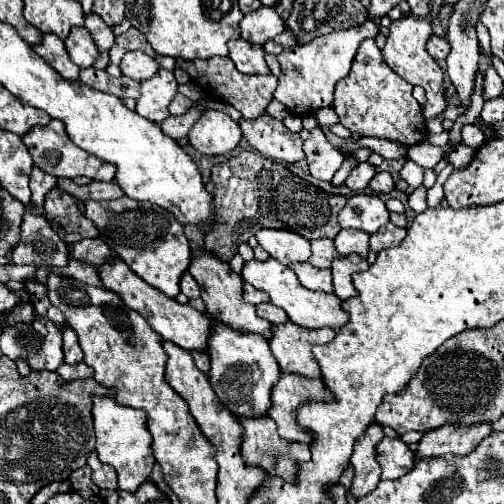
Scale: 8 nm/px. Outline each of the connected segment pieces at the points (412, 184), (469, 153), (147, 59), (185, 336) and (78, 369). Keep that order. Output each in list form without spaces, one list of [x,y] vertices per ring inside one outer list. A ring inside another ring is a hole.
[[[407,158],[399,174],[401,174],[401,178],[405,178],[405,182],[409,184],[409,188],[405,190],[405,194],[411,194],[417,186],[421,186],[421,166],[417,166],[413,160]]]
[[[459,146],[457,150],[453,150],[449,154],[449,164],[455,168],[455,170],[465,170],[475,158],[475,150],[473,148],[467,148],[467,146]]]
[[[127,52],[121,60],[121,72],[133,80],[147,80],[151,76],[157,74],[159,70],[159,62],[153,56],[147,56],[145,52]]]
[[[117,256],[103,262],[97,268],[97,274],[99,274],[103,286],[107,290],[115,292],[125,302],[125,306],[129,306],[131,310],[137,310],[139,314],[143,314],[147,318],[147,322],[151,324],[151,328],[163,340],[175,342],[177,346],[181,346],[185,350],[207,350],[207,336],[209,336],[209,326],[211,326],[211,320],[209,320],[207,314],[197,312],[189,304],[179,304],[175,298],[169,298],[163,292],[155,290],[145,280],[141,280],[137,274],[133,274],[131,268]]]
[[[61,364],[57,374],[63,378],[63,380],[81,380],[81,378],[89,378],[93,376],[93,370],[87,366],[87,364],[75,364],[75,366],[69,366],[69,364]]]

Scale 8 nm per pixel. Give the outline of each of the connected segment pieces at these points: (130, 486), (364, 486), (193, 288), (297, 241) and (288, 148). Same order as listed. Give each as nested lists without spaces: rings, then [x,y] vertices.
[[[95,398],[93,422],[97,434],[99,460],[113,466],[119,474],[119,490],[137,490],[153,470],[153,438],[147,430],[147,412],[131,406],[119,406],[113,398]]]
[[[375,424],[375,426],[369,426],[367,434],[355,444],[355,450],[351,456],[355,476],[353,476],[353,482],[349,488],[349,492],[355,498],[363,498],[369,492],[373,492],[381,480],[381,466],[375,460],[375,446],[379,444],[379,440],[383,436],[385,434],[383,434],[381,426]]]
[[[185,272],[183,278],[181,278],[181,292],[187,296],[187,298],[199,298],[201,296],[201,290],[199,290],[199,284],[195,282],[195,278]]]
[[[259,230],[259,234],[255,236],[259,246],[265,248],[271,254],[271,258],[279,260],[285,266],[307,262],[311,256],[309,242],[303,236],[293,234],[289,230]]]
[[[263,114],[255,120],[241,118],[239,120],[243,138],[257,150],[259,154],[277,160],[277,162],[297,162],[303,160],[303,142],[299,134],[285,128],[281,120]]]

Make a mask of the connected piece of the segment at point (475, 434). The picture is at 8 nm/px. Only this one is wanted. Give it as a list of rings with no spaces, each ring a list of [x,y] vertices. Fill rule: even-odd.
[[[491,424],[483,426],[441,426],[439,430],[425,432],[417,452],[415,460],[423,458],[439,458],[445,454],[453,456],[465,456],[475,450],[475,446],[491,434]]]

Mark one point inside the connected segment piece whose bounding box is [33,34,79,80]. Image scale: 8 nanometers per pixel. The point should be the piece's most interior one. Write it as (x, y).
(52, 49)

